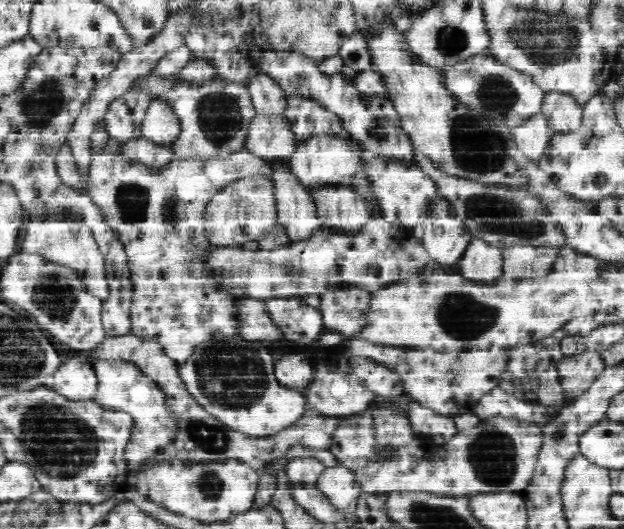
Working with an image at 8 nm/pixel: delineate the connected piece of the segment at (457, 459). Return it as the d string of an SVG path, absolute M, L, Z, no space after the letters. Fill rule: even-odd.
M374 412L374 416L356 416L350 418L350 424L340 427L334 438L334 444L329 449L338 455L346 468L355 472L361 481L363 492L372 494L378 492L430 492L435 495L481 495L490 492L523 492L530 482L530 472L534 468L538 446L542 445L542 424L526 422L526 420L512 420L504 416L492 416L490 420L482 420L474 428L465 428L454 434L441 446L434 446L434 452L422 450L422 442L414 438L414 433L408 424L406 415L390 416L390 412ZM385 447L400 447L398 454L387 461L370 461L374 452Z

